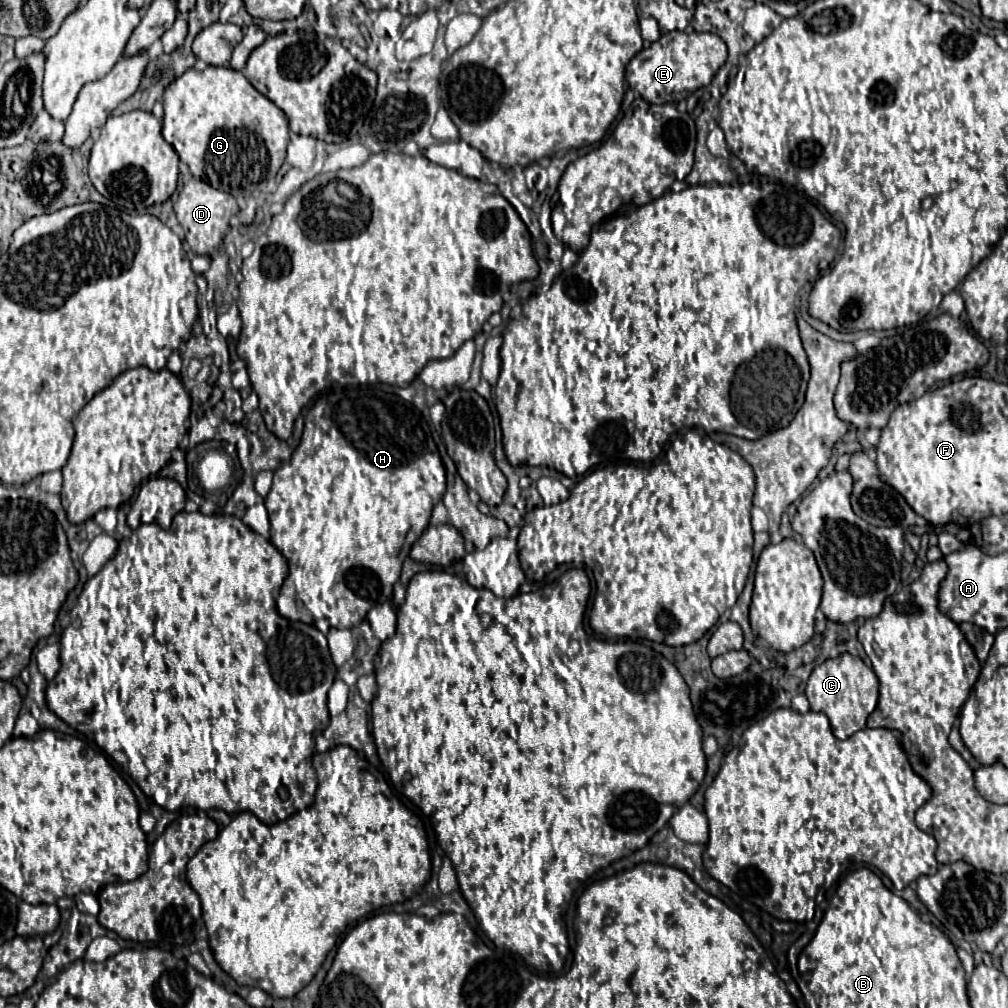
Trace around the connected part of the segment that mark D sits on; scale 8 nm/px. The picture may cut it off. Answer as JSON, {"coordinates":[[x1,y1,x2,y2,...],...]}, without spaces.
{"coordinates":[[192,177,188,183,184,183,184,187,178,195,178,201,174,203,174,213,178,217,180,227,184,229,186,243,190,245,190,249,198,255,212,255,212,253,216,253,218,245,222,243,224,233,230,227,228,225,230,217,234,213,238,213,238,205,230,193,218,191,218,189,210,187,208,183]]}

